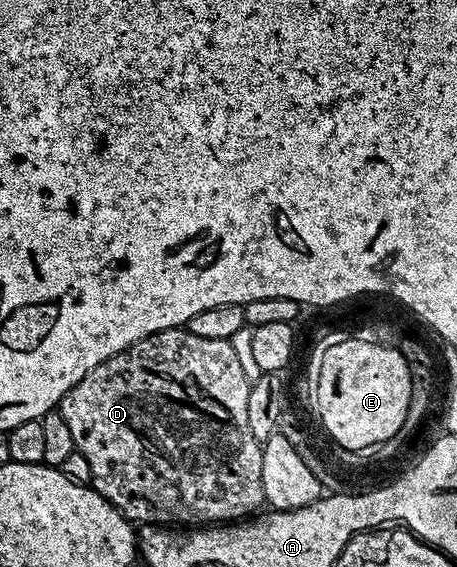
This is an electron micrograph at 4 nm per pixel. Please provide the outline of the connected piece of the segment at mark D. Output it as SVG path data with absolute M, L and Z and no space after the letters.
M188 328L160 330L131 344L123 352L103 360L103 364L91 368L91 372L87 372L87 376L83 376L79 384L75 384L61 397L59 413L63 420L67 420L67 428L75 440L76 453L82 454L87 464L91 464L93 489L99 491L130 522L166 528L200 528L206 524L229 524L234 520L248 519L254 512L260 511L260 506L265 502L262 443L257 442L255 436L251 436L251 428L247 428L247 396L250 385L251 380L235 357L232 341L207 340L203 336L195 336Z

